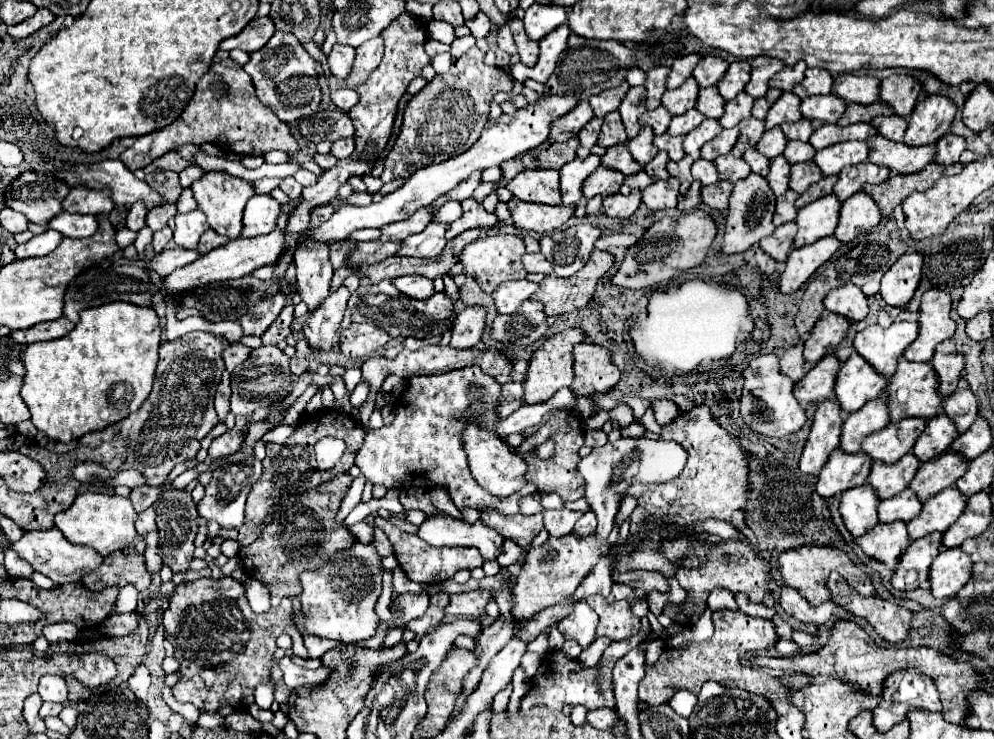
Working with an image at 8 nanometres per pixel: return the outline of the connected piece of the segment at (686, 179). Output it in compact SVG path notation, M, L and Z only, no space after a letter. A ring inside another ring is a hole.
M684 156L680 162L668 162L670 176L676 176L680 180L680 192L686 192L688 186L692 184L692 174L690 174L692 162L694 160L690 156Z

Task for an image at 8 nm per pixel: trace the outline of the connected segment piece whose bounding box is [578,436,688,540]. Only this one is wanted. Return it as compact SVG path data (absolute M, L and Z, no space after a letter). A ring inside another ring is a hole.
M620 438L616 442L606 442L602 448L594 448L588 456L584 456L578 464L578 474L586 480L586 500L590 510L598 516L596 536L606 540L610 530L614 528L614 518L620 506L624 492L638 482L670 482L672 478L680 476L688 460L688 452L678 442L666 440L652 440L652 438Z

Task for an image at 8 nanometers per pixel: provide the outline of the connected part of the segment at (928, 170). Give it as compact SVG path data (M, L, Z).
M932 162L920 172L914 172L914 174L892 174L888 178L888 182L884 182L884 184L878 184L878 186L868 184L868 186L862 186L862 188L864 188L864 192L868 192L876 200L876 204L882 210L882 214L890 214L910 194L930 190L934 186L934 182L938 178L942 178L942 172L944 174L958 174L958 172L962 172L962 168L964 168L962 164L944 166L944 164Z

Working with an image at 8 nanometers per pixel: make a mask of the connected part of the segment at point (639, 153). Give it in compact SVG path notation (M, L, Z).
M642 126L640 134L628 142L632 156L642 164L648 164L658 152L658 148L652 144L652 138L654 138L654 130L650 126Z

